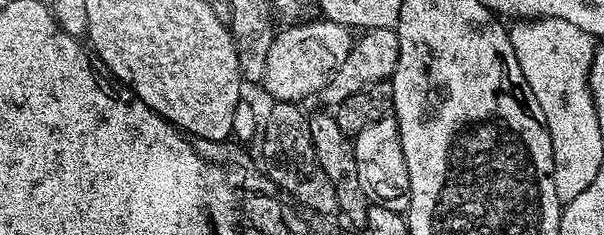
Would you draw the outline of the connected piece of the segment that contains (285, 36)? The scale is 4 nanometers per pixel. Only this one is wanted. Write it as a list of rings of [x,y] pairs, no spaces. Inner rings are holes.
[[[319,20],[320,22],[301,21],[288,24],[284,31],[272,39],[270,48],[264,57],[264,76],[262,87],[269,94],[269,99],[277,102],[303,103],[303,98],[319,95],[325,84],[334,76],[334,72],[346,60],[352,51],[354,34],[347,26],[340,23]]]

